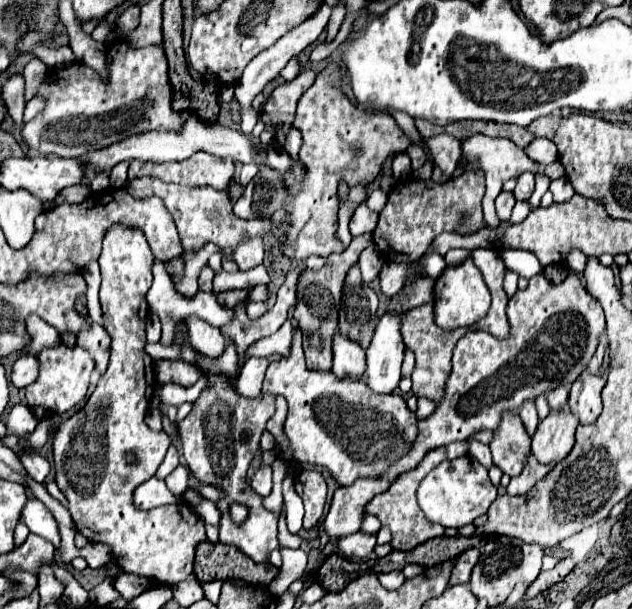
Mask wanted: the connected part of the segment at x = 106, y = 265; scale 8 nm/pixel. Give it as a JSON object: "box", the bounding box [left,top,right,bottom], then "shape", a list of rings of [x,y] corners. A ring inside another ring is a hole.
{"box":[52,226,206,586],"shape":[[[112,226],[106,232],[98,262],[102,270],[100,308],[104,328],[112,338],[110,364],[84,408],[54,430],[52,450],[56,484],[68,500],[76,530],[90,542],[108,544],[122,572],[156,578],[158,582],[174,586],[188,580],[194,572],[196,544],[206,540],[204,520],[198,518],[192,508],[188,508],[186,520],[180,512],[180,504],[140,510],[132,502],[136,486],[154,476],[170,446],[170,438],[164,430],[152,432],[144,424],[154,392],[152,358],[144,352],[148,314],[146,292],[152,286],[152,258],[140,230]],[[134,414],[138,414],[138,432],[134,432]],[[126,452],[134,454],[134,462],[126,460]]]}

